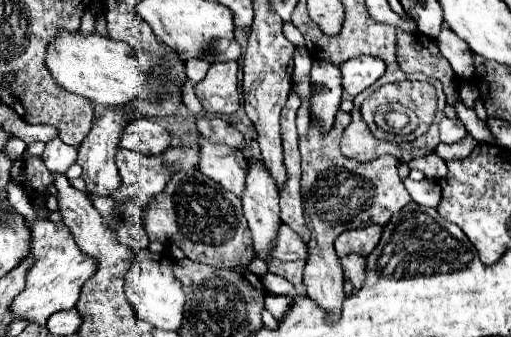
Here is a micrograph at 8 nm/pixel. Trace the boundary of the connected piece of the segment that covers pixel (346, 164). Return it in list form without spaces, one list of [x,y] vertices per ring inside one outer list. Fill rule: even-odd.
[[[337,111],[333,127],[323,133],[317,117],[311,119],[309,131],[303,139],[299,139],[301,151],[301,193],[303,193],[303,211],[305,221],[311,231],[309,241],[309,259],[305,265],[303,283],[307,287],[307,295],[313,301],[321,303],[325,311],[331,311],[337,317],[341,309],[343,293],[343,271],[339,265],[339,257],[333,249],[333,241],[351,229],[363,229],[369,225],[385,225],[393,213],[411,203],[411,195],[403,187],[397,175],[397,159],[393,155],[381,155],[371,161],[357,161],[345,157],[339,149],[339,141],[343,129],[351,123],[351,115]]]

